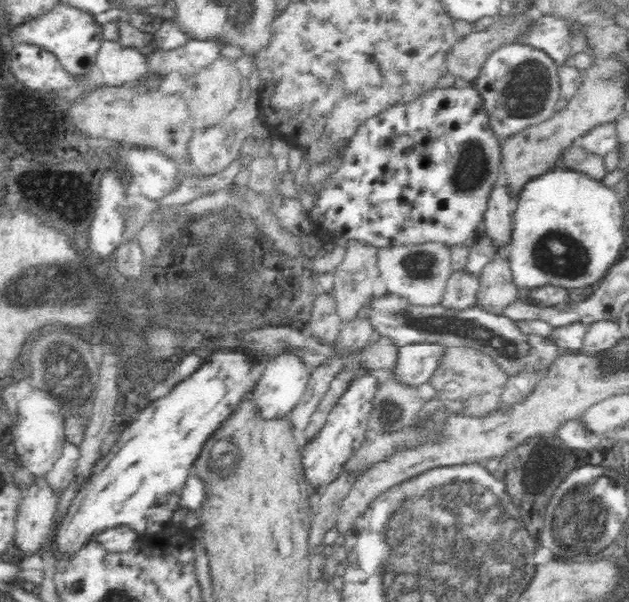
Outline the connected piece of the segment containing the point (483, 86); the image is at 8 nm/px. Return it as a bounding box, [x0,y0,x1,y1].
[473,42,561,139]

